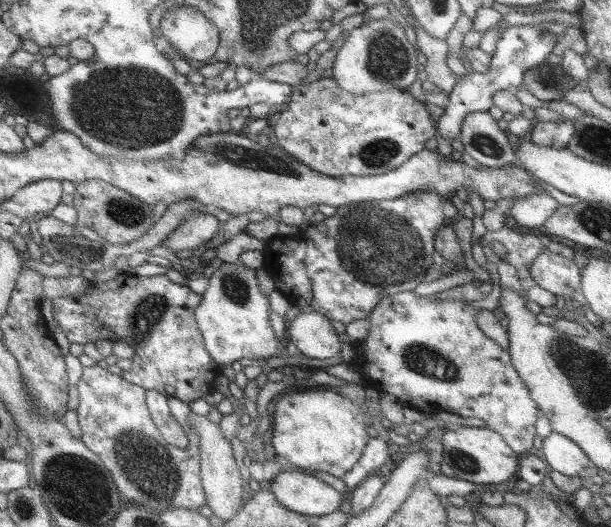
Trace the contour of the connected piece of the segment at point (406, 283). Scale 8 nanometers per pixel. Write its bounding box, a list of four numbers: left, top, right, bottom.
[264,191,464,326]

